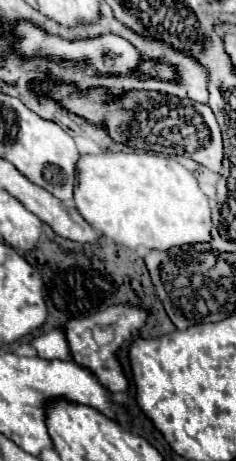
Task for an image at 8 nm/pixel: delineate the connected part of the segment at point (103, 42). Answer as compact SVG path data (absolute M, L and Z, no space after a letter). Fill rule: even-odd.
M28 21L18 23L16 35L20 37L20 53L24 57L48 55L54 59L88 61L92 65L92 69L96 69L100 73L128 73L130 69L134 69L140 63L138 51L128 41L124 41L122 37L116 37L116 35L106 35L106 37L98 37L98 39L90 39L90 41L64 41L60 37L46 35L40 27L36 27L34 23L28 23ZM28 31L32 31L32 35L28 35Z

